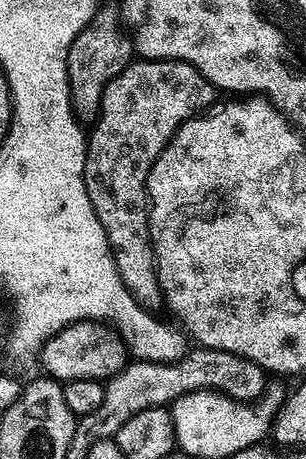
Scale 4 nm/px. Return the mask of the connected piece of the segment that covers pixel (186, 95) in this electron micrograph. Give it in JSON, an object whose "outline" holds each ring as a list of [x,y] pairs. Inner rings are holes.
{"outline":[[[133,60],[107,84],[101,113],[92,123],[93,131],[87,134],[87,196],[91,196],[103,232],[107,232],[113,259],[127,292],[150,312],[162,309],[163,299],[153,246],[149,243],[149,200],[145,181],[173,133],[188,118],[208,111],[217,97],[218,91],[191,64]]]}

